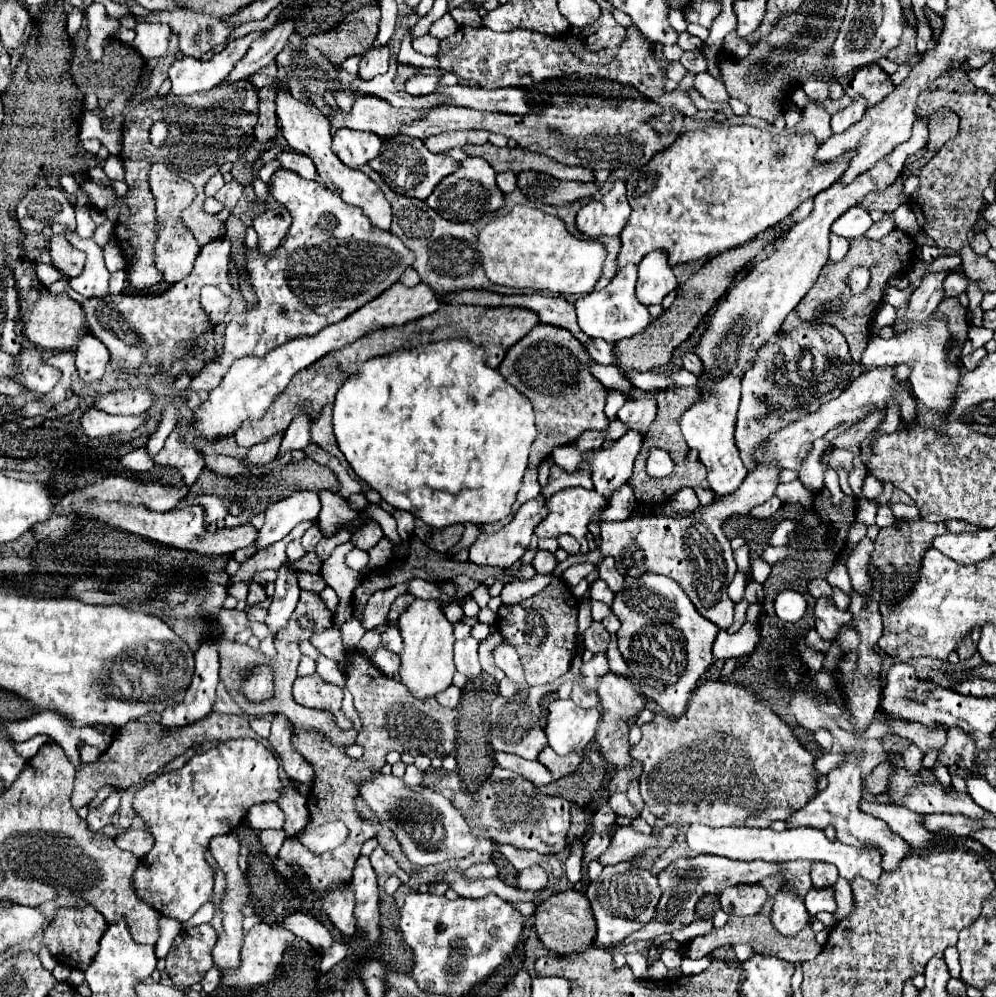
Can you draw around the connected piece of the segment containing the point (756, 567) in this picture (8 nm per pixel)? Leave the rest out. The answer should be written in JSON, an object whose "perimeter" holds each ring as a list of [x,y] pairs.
{"perimeter":[[[750,551],[750,563],[752,579],[763,584],[771,572],[772,566],[763,561],[754,551]]]}

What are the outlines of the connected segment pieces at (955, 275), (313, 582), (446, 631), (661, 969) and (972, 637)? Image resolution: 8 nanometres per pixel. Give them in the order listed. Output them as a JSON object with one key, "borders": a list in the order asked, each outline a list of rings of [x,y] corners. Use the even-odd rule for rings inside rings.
{"borders":[[[[961,270],[949,272],[947,278],[943,280],[943,288],[945,288],[945,296],[959,296],[965,292],[969,280],[965,278],[965,274]]],[[[297,570],[298,583],[301,590],[307,590],[319,594],[327,585],[319,574],[311,574]]],[[[415,600],[398,620],[398,627],[405,642],[405,650],[400,654],[401,666],[398,673],[401,676],[401,684],[405,684],[409,692],[419,700],[431,698],[437,692],[449,688],[451,678],[455,674],[453,624],[443,616],[441,606],[443,602],[435,600]]],[[[657,960],[657,962],[651,962],[649,964],[649,970],[647,970],[647,976],[651,978],[651,980],[663,980],[663,978],[667,978],[667,968],[665,968],[665,964],[661,962],[661,960]]],[[[975,630],[973,634],[969,634],[969,638],[965,638],[965,642],[961,642],[961,646],[957,648],[959,660],[967,660],[977,652],[977,642],[979,642],[979,630]]]]}

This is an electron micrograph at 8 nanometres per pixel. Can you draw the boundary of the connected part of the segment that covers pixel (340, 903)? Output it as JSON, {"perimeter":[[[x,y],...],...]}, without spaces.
{"perimeter":[[[351,886],[337,888],[323,898],[323,910],[327,912],[331,924],[345,936],[351,936],[355,932],[357,920],[353,908],[355,908],[355,894]]]}

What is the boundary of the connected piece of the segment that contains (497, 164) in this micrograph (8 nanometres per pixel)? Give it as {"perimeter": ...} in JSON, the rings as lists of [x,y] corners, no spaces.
{"perimeter":[[[481,144],[481,146],[465,146],[465,152],[469,152],[469,156],[479,156],[485,158],[493,170],[497,172],[523,172],[523,170],[533,170],[533,172],[543,172],[549,174],[557,180],[575,180],[575,182],[595,182],[593,172],[581,166],[567,166],[561,164],[553,158],[547,158],[543,154],[535,154],[529,152],[525,148],[497,148],[493,144]]]}

